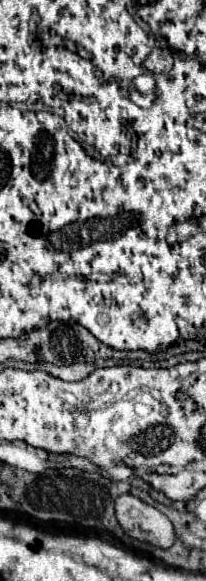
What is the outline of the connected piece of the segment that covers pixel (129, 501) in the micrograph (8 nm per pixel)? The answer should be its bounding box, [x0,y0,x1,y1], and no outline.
[115,495,175,549]

